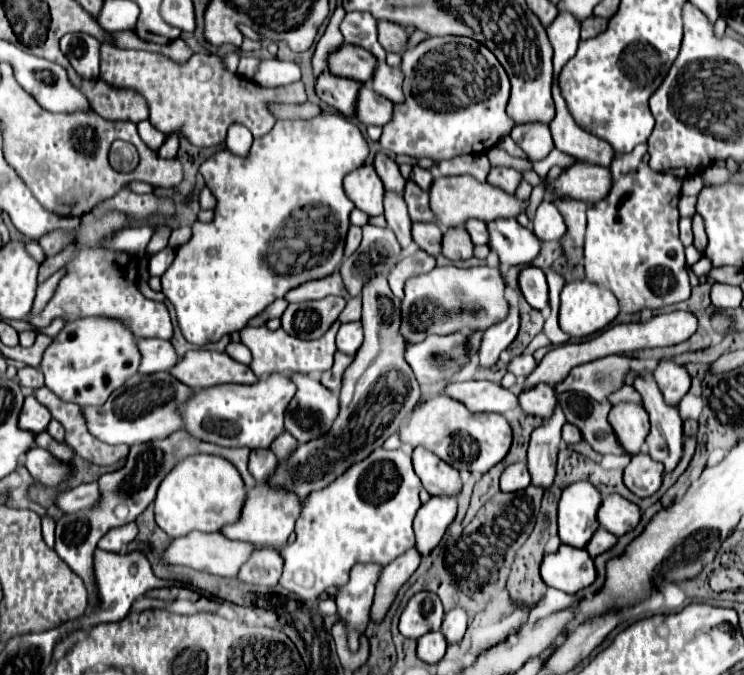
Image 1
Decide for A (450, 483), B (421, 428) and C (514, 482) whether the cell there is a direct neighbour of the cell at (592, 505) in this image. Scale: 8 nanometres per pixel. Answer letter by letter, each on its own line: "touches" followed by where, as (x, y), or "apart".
A: apart
B: apart
C: apart

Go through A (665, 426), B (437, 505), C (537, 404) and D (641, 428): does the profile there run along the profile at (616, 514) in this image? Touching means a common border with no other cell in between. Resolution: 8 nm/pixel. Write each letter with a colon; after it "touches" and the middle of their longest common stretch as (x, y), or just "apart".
A: apart
B: apart
C: apart
D: apart

